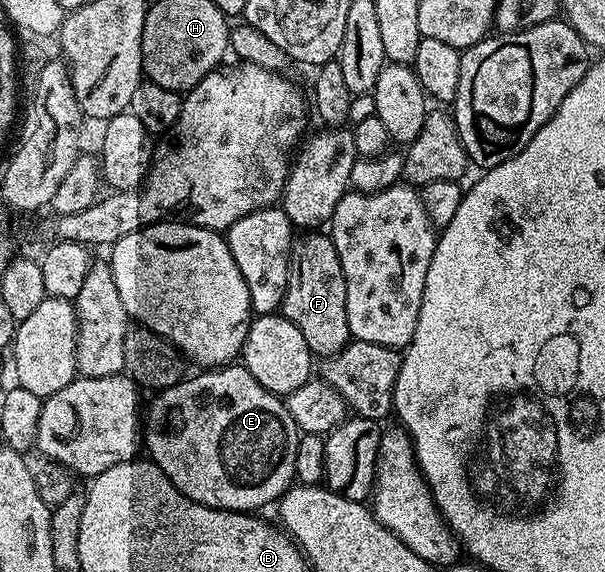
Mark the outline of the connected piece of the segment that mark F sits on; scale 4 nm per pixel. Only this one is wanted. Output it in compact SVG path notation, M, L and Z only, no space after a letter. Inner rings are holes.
M302 232L290 245L290 275L280 313L300 328L311 355L319 359L331 358L352 341L346 311L344 272L340 268L336 244L329 233Z

